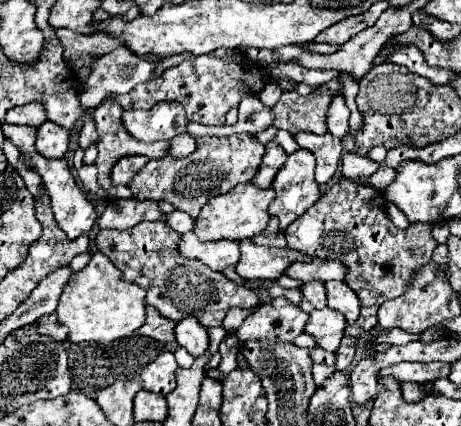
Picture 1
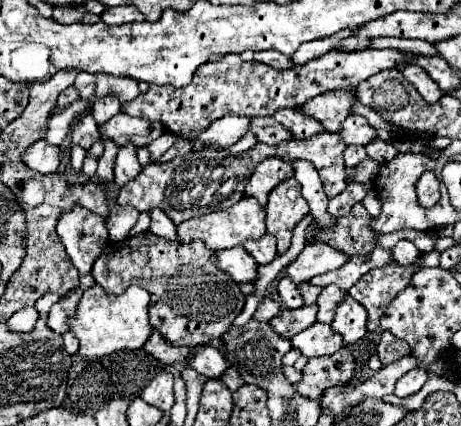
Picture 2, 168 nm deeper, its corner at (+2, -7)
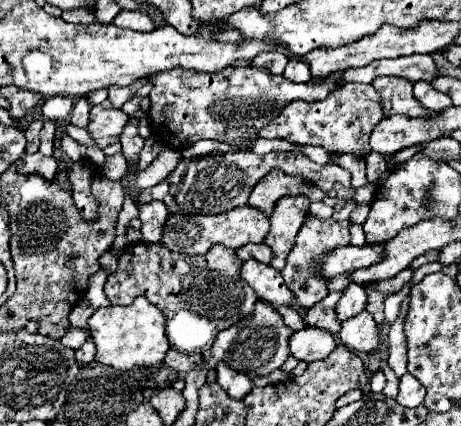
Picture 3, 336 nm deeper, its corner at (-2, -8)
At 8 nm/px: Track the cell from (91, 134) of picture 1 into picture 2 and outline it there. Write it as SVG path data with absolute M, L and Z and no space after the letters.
M87 113L81 119L77 119L77 123L73 127L75 129L71 131L71 139L73 139L73 143L77 143L83 149L89 149L97 139L101 139L99 127L97 127L97 123L95 123L91 113Z

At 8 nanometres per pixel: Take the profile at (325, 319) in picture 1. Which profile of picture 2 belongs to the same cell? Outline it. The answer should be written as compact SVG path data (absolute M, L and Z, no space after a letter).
M313 323L295 335L291 339L291 345L297 347L305 357L323 357L339 351L343 347L343 341L341 335L337 335L329 325Z

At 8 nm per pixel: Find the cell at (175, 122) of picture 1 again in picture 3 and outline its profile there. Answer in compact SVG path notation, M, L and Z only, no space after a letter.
M103 102L103 104L91 108L87 132L95 140L97 148L103 150L105 146L119 142L119 136L121 136L127 120L129 120L129 116L121 108L113 108L109 102Z

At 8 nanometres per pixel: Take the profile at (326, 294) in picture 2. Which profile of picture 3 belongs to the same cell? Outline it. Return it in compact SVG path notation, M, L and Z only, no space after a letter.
M349 284L343 290L343 298L337 304L337 318L349 320L349 316L357 316L357 312L363 312L367 306L367 292L359 284Z

